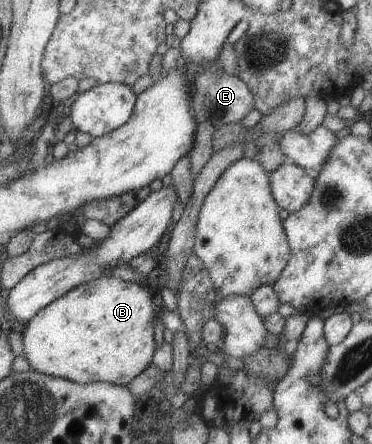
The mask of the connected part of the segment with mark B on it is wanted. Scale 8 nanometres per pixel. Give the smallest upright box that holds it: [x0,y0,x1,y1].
[22,276,156,386]

